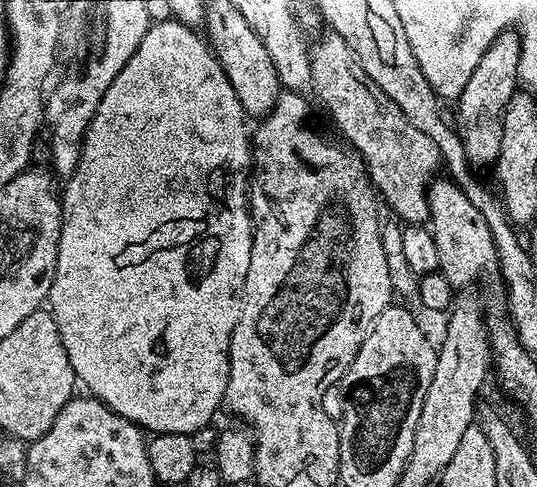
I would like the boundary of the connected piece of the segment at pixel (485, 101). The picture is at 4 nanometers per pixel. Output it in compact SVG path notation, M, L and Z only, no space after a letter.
M504 30L502 34L483 52L483 60L475 64L467 88L455 99L457 106L456 129L459 131L462 146L465 149L468 163L473 168L478 166L492 167L499 156L503 144L503 112L505 105L513 94L518 93L519 60L521 59L521 35L516 30Z

